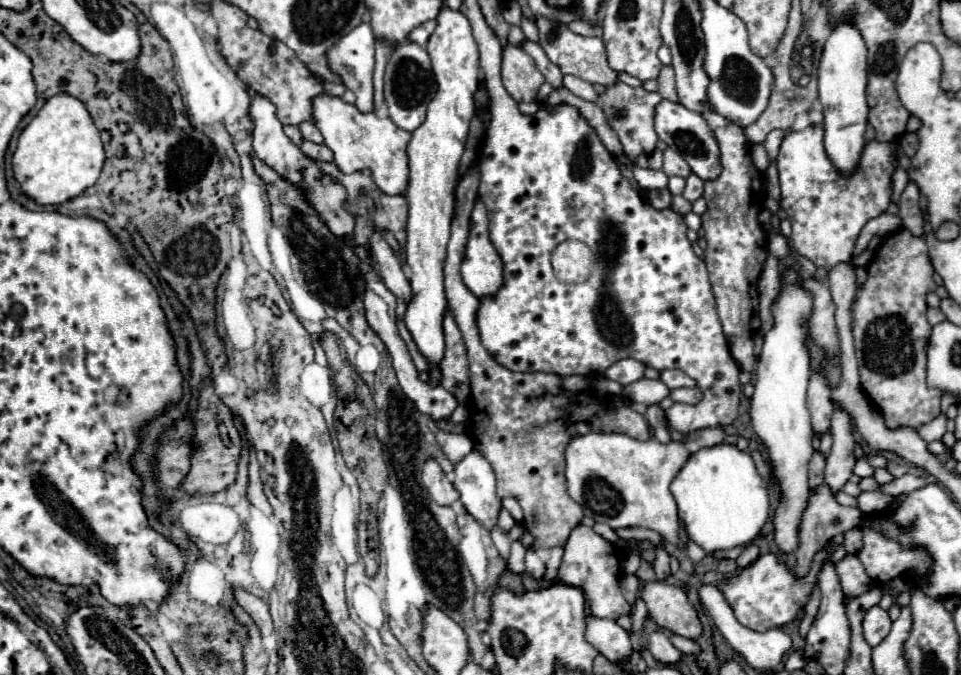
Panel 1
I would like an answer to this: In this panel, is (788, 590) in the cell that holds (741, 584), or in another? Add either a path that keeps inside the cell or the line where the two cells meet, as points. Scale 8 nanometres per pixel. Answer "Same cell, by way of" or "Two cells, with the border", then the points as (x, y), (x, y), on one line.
Same cell, by way of (787, 585)

